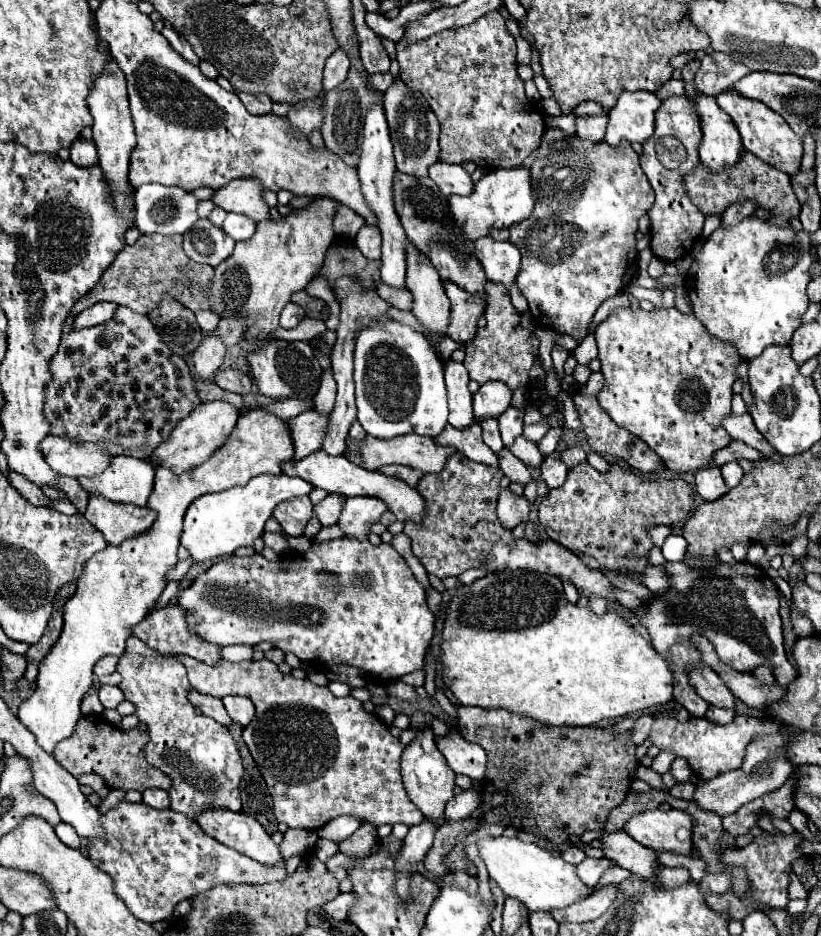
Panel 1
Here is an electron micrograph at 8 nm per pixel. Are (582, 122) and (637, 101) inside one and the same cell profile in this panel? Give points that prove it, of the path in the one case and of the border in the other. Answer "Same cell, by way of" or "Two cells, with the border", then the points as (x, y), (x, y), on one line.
Two cells, with the border (604, 140), (606, 126), (608, 123), (608, 116)

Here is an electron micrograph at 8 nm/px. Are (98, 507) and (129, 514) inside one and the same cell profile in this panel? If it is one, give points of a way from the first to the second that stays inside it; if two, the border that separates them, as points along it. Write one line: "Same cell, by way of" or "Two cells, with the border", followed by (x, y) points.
Same cell, by way of (114, 510)

